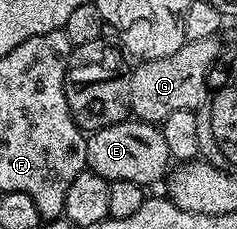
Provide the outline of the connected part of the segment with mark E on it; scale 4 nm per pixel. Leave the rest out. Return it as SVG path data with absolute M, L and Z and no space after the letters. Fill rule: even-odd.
M130 119L111 127L94 129L86 136L85 142L88 172L99 175L104 181L126 181L150 187L161 176L161 180L166 176L171 165L167 142L163 139L160 128L148 121Z

